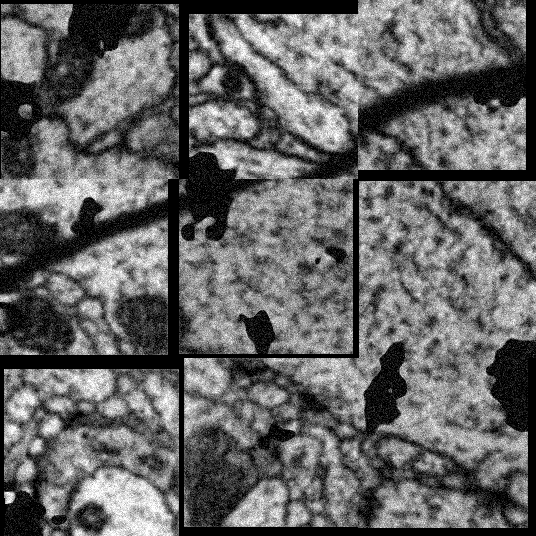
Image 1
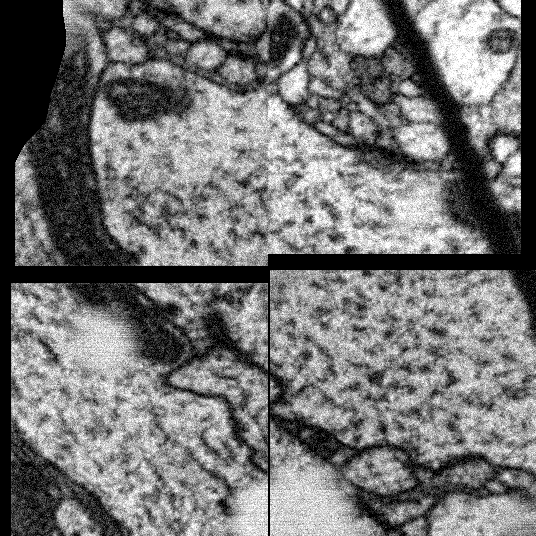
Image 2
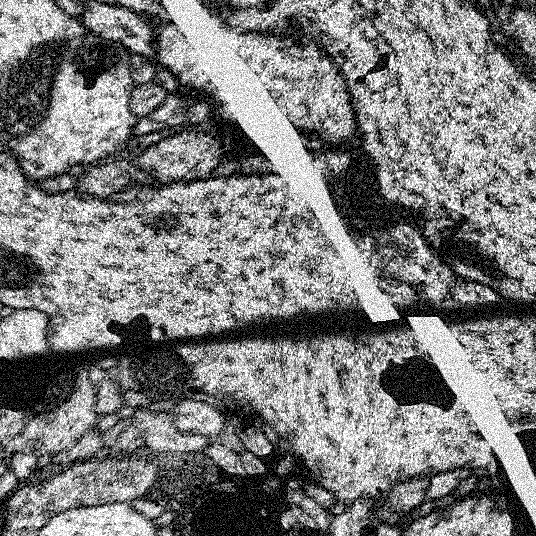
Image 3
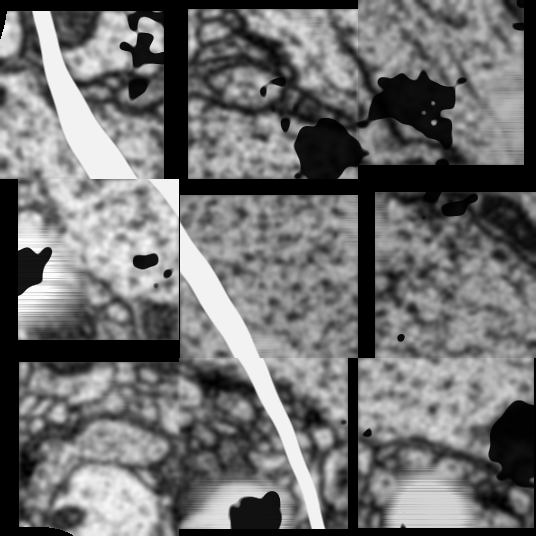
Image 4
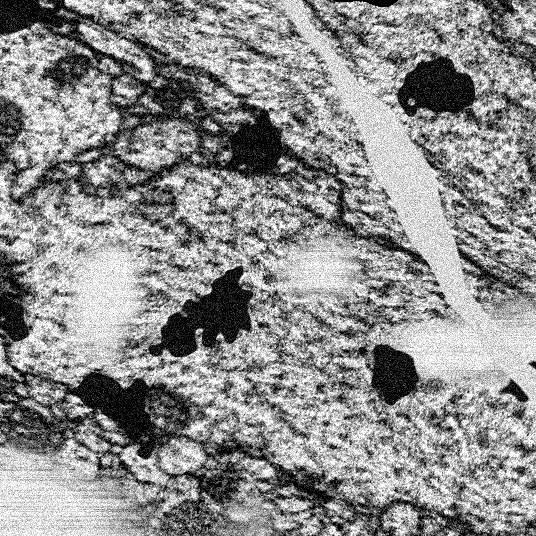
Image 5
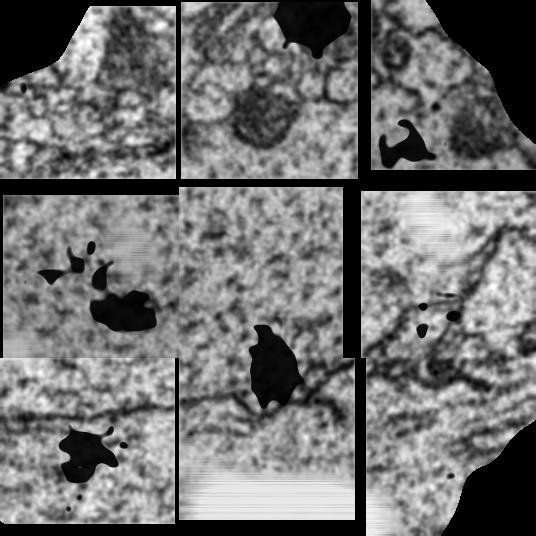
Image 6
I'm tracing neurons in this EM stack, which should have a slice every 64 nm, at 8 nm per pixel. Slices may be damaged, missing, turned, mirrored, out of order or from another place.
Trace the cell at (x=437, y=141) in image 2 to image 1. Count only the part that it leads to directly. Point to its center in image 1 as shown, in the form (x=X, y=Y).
(x=200, y=371)

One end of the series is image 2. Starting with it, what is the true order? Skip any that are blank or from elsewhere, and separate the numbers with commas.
2, 4, 3, 1, 6, 5

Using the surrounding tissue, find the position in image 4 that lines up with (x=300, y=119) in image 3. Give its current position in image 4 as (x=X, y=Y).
(x=329, y=98)

